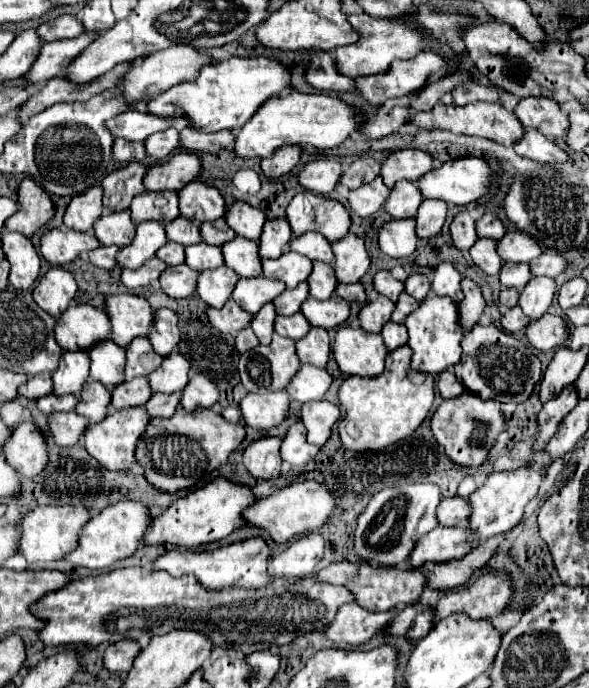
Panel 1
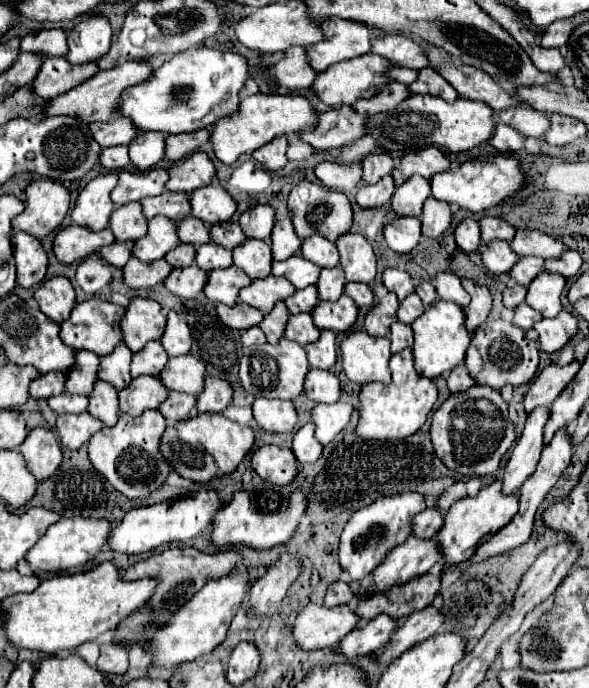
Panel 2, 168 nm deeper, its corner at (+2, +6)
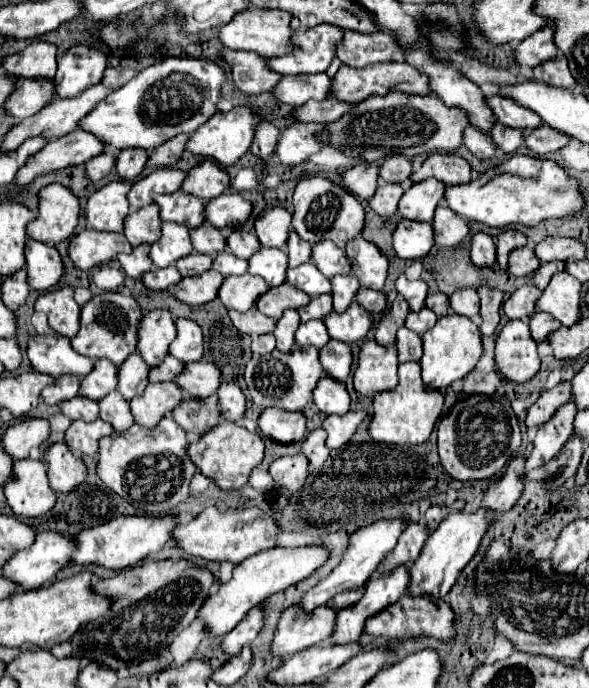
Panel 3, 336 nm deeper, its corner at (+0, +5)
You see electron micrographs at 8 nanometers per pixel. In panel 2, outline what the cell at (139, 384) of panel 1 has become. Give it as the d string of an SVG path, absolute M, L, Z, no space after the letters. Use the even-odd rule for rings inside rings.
M141 375L133 379L129 387L119 391L119 405L123 413L139 417L145 409L159 409L167 395L169 391L159 377Z

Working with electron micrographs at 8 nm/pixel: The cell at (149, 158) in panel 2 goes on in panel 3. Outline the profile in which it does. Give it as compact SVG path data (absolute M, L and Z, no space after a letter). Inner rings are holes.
M129 148L127 152L119 152L115 166L117 174L125 180L135 180L147 164L147 156L149 152L143 152L141 148Z

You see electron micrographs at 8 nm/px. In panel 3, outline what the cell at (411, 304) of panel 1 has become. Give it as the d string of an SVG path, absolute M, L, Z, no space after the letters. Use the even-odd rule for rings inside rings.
M423 308L419 312L409 312L405 326L417 334L425 334L431 328L431 324L435 324L435 322L437 322L437 316L429 308Z

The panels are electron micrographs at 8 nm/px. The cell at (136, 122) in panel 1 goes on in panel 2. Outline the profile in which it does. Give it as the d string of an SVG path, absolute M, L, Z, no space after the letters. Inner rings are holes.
M119 115L111 121L99 121L99 123L91 123L89 125L93 139L101 145L101 147L115 147L115 145L129 145L129 139L137 133L133 131L133 127L129 127L129 123L125 123L125 119L121 119Z

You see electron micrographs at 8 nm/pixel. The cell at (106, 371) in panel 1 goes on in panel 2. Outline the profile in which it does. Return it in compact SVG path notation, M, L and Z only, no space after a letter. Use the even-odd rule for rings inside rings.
M119 343L117 349L111 355L105 355L101 359L101 375L99 379L111 383L117 391L125 389L131 381L129 375L129 363L131 363L133 353L129 351L129 347L125 347L125 343Z

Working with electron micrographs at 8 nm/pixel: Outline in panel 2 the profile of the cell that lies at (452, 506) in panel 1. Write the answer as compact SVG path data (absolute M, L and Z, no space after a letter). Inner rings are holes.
M437 507L417 513L411 519L411 535L419 539L433 539L437 533L437 527L441 527L443 523L443 517L445 515Z

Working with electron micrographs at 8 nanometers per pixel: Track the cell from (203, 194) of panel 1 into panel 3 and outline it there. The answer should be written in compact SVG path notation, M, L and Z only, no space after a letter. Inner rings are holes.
M225 192L223 196L209 200L203 210L205 222L209 222L215 228L237 228L249 218L249 214L251 202L245 196L231 192Z

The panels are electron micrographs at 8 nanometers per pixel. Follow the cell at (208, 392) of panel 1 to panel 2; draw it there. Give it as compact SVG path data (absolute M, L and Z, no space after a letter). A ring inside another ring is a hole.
M209 377L205 381L205 389L203 393L197 397L197 409L199 411L209 411L209 413L223 413L231 401L233 401L233 393L231 393L231 385L229 381L217 379L217 377Z

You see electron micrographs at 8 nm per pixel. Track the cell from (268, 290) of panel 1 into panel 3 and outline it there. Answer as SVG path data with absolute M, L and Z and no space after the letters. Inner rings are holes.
M281 284L277 288L269 288L263 296L259 296L257 300L257 308L271 316L273 320L279 320L283 310L287 308L299 308L305 306L311 298L305 292L299 292L299 288L291 286L291 284Z

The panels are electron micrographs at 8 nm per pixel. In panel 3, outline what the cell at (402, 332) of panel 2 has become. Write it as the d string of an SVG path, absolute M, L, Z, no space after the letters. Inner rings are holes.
M399 328L397 332L397 350L399 350L399 362L419 360L421 358L421 336L417 332L411 332L409 328Z

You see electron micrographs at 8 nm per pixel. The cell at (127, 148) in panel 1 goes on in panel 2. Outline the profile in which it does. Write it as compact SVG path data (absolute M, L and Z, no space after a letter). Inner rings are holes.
M109 147L109 149L101 151L99 163L105 169L125 169L129 165L129 155L127 155L125 147Z

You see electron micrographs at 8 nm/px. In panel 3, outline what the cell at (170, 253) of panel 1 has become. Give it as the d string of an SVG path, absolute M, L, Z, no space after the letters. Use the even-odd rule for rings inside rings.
M193 252L191 256L183 256L183 260L175 262L175 268L183 274L183 276L195 276L195 274L203 274L211 268L213 256L207 254L197 254Z

